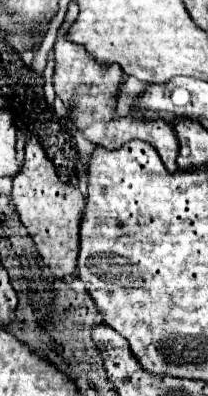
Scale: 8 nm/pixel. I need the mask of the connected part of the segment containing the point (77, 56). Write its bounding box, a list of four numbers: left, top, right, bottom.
[53,35,179,171]

